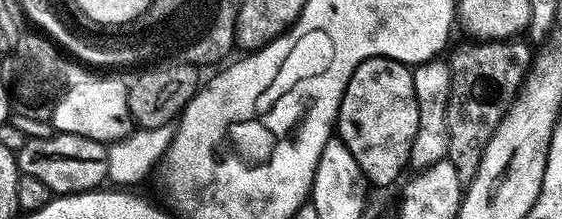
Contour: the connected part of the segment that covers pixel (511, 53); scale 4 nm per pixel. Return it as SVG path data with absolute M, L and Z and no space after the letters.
M468 39L465 45L451 50L452 82L448 100L446 160L454 163L454 171L458 171L458 179L462 183L474 179L486 143L490 143L498 123L502 123L502 119L508 114L512 101L517 97L520 86L524 84L524 78L534 60L533 50L528 48L529 42L524 39Z

